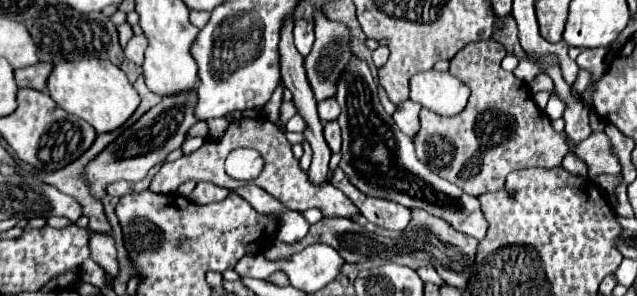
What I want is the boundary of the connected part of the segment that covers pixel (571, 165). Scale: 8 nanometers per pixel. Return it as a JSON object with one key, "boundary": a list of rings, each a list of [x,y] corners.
{"boundary":[[[569,153],[569,155],[563,159],[563,167],[565,167],[569,173],[575,173],[575,175],[581,175],[581,177],[587,175],[587,165],[585,165],[579,157],[575,157],[573,153]]]}

